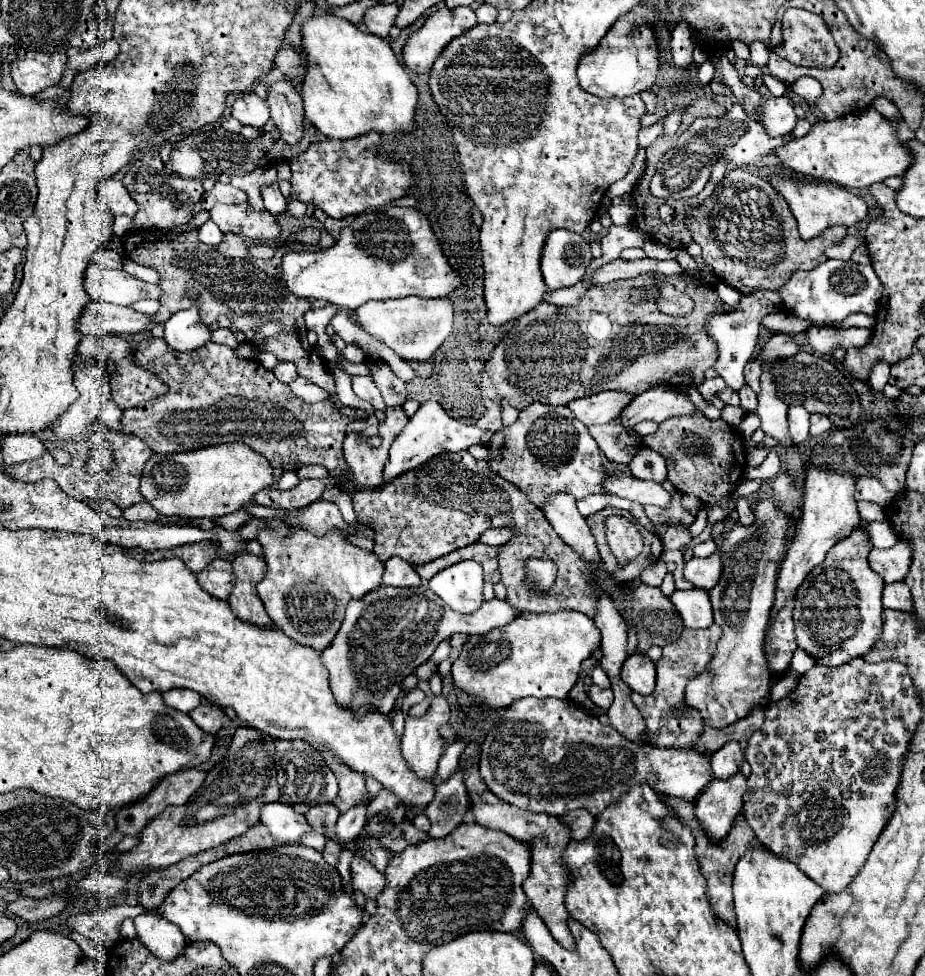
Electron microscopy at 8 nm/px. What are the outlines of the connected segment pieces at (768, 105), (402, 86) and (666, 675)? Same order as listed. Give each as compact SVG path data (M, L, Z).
M788 96L768 98L762 106L762 122L770 136L790 134L798 122L794 102Z
M318 8L302 22L302 48L308 70L302 86L302 100L306 118L326 136L336 140L350 140L368 132L378 132L384 140L400 140L414 128L414 108L418 102L416 86L410 82L404 68L398 64L390 44L380 36L360 32L358 26L346 18L334 16L330 10Z
M712 624L706 630L692 630L686 628L682 632L682 636L664 646L664 654L662 658L656 662L656 690L650 696L640 696L640 698L632 698L632 702L638 706L638 710L642 712L646 726L648 726L648 742L652 746L658 748L692 748L694 742L698 740L704 724L702 724L702 716L694 710L684 712L684 718L676 716L676 708L684 702L684 686L688 684L688 680L696 678L700 672L706 670L706 664L712 660L712 654L716 650L716 642L720 640L722 630L720 626Z

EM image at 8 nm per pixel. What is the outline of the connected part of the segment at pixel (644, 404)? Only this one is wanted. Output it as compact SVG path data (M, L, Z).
M668 386L650 388L644 394L638 394L628 404L628 410L624 410L624 416L618 418L620 426L632 428L638 422L652 420L652 422L664 422L670 416L680 414L692 414L696 412L696 406L686 400L684 394L676 394L668 390Z

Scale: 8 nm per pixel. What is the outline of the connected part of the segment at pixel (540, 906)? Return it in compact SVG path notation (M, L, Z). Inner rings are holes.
M460 758L460 768L464 770L464 784L466 790L470 794L470 802L472 802L472 814L474 814L474 822L484 826L484 828L494 828L494 830L502 830L508 836L526 842L532 850L530 856L530 874L526 878L526 884L522 886L526 896L532 902L532 908L536 910L536 914L544 920L544 924L548 926L548 930L552 932L554 940L560 942L564 948L574 950L574 938L570 934L570 928L566 924L568 920L568 910L564 906L564 894L566 894L566 882L568 882L568 874L564 870L562 864L562 852L566 848L566 844L570 842L570 832L566 830L566 826L560 822L560 818L556 816L548 816L548 814L534 814L534 812L524 812L508 802L500 802L500 798L496 798L496 794L492 794L484 782L480 782L480 774L478 774L478 764L476 762L466 762Z

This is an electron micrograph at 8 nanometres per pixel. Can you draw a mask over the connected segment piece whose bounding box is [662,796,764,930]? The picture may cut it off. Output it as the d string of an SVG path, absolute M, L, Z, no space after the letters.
M662 796L662 800L672 808L672 814L676 814L676 818L680 818L680 822L684 822L684 826L688 826L694 834L694 842L696 842L696 860L700 864L700 872L702 876L706 878L706 884L708 884L708 902L712 906L712 910L716 912L716 916L720 920L724 920L728 926L732 926L736 930L736 914L734 914L734 902L732 902L732 876L734 876L734 866L738 862L738 858L742 858L748 850L760 846L764 848L758 838L754 836L752 828L748 826L746 818L744 818L744 812L740 812L734 820L734 826L732 830L728 832L728 836L720 842L712 842L704 828L700 826L700 822L696 820L696 814L694 814L694 802L684 802L680 798L668 798L668 796Z

